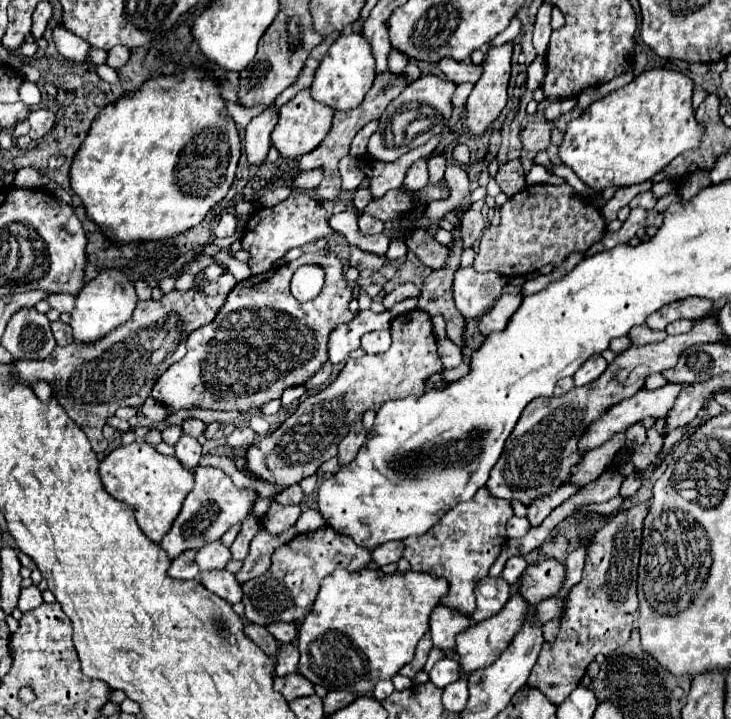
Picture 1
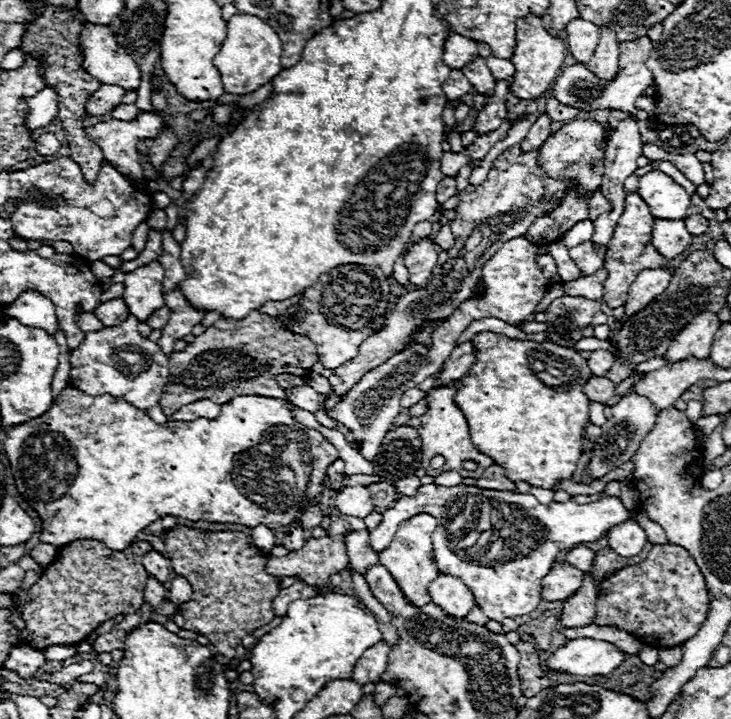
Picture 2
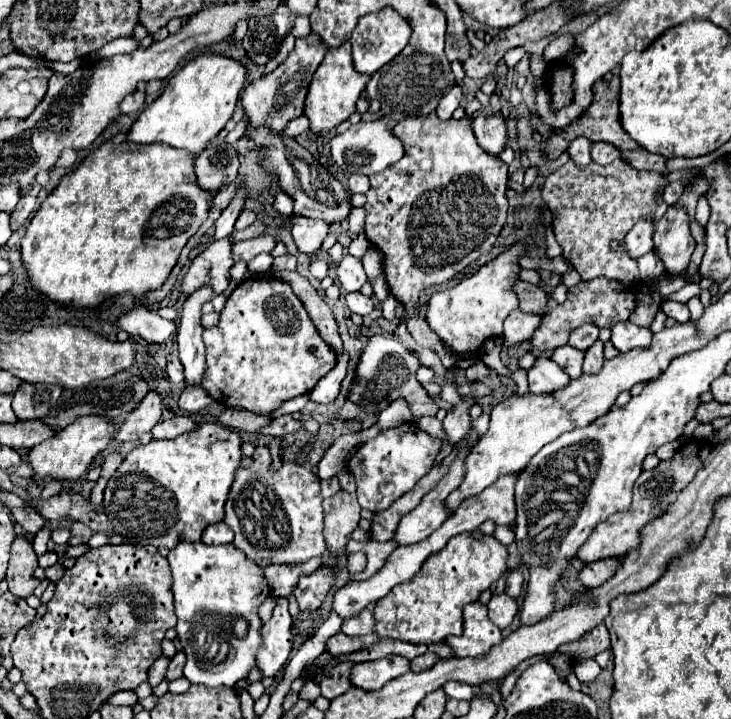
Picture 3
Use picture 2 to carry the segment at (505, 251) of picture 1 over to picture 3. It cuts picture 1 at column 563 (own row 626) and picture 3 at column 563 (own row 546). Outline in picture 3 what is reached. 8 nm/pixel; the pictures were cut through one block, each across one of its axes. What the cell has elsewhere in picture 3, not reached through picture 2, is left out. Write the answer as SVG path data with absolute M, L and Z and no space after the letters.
M622 160L608 166L596 166L592 162L588 168L578 168L568 162L546 178L542 200L552 210L556 242L562 246L562 256L582 280L608 276L626 286L638 282L636 262L626 252L624 236L640 216L648 216L656 210L654 196L662 184L664 178L658 172L636 170Z

